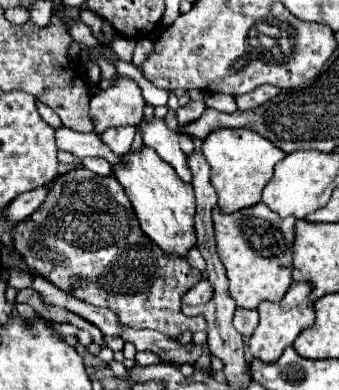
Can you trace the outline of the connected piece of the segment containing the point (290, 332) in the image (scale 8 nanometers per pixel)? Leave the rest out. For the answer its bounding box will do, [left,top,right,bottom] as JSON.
[250,282,314,364]

